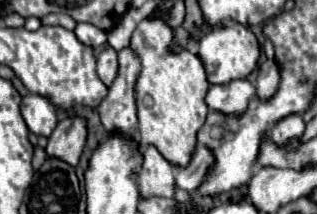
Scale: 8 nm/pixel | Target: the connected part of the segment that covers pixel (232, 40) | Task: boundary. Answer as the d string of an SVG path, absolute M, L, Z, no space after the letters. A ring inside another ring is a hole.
M241 24L209 30L199 40L199 58L205 66L209 84L227 84L235 78L247 78L255 70L259 54L261 54L261 50L259 50L259 42L257 42L255 34Z

